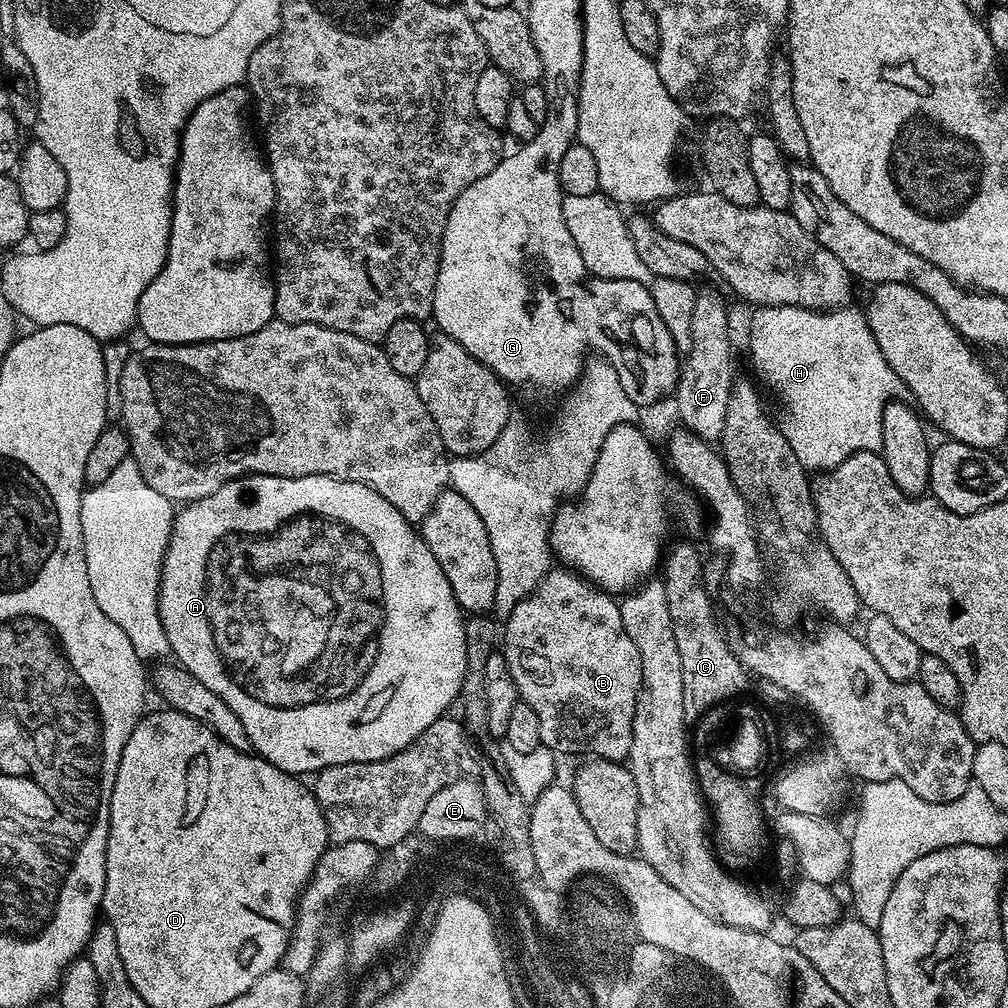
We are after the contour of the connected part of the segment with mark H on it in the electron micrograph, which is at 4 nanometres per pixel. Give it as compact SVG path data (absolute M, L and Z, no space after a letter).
M760 306L753 311L756 313L753 314L752 321L748 324L749 330L756 332L756 341L752 344L752 364L756 367L757 374L772 387L773 394L780 399L780 404L784 407L784 417L778 420L780 432L786 438L786 442L790 442L790 450L794 450L798 462L802 462L804 469L812 474L815 474L816 471L820 471L820 474L827 473L842 462L846 462L846 458L850 458L850 454L855 452L880 452L884 407L888 401L897 399L905 391L903 382L897 378L894 370L890 370L886 358L882 358L882 350L878 350L878 342L874 342L874 334L868 326L865 313L861 309L859 312L858 309L852 307L845 306L835 310L813 310L798 306Z

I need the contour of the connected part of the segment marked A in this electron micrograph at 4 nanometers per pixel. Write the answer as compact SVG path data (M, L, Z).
M253 474L239 476L237 480L227 480L218 490L214 490L214 494L201 500L191 501L187 506L181 508L184 509L181 512L179 509L175 513L172 522L170 542L164 555L164 565L160 575L158 610L162 618L162 626L166 630L166 638L172 647L171 655L174 657L175 663L190 674L194 674L194 678L198 678L198 682L202 682L202 686L214 690L214 694L218 694L218 698L222 698L222 702L226 702L226 706L230 706L230 710L234 710L234 714L238 714L252 743L251 751L255 755L278 766L278 770L293 774L304 774L300 772L315 774L321 772L326 766L338 766L350 762L378 762L382 758L390 758L394 754L398 754L403 748L415 742L418 734L422 734L422 730L426 730L435 720L441 719L447 713L450 704L456 697L459 697L466 666L465 613L458 606L458 602L454 598L454 590L450 590L450 582L446 582L446 574L442 574L442 566L438 566L438 558L434 558L434 554L430 554L430 546L426 546L424 537L409 520L402 518L402 514L398 514L398 510L394 510L394 506L390 506L390 502L386 502L386 498L382 498L382 494L378 494L378 490L374 490L362 482L350 482L337 476L323 476L322 474L299 476L298 478Z

